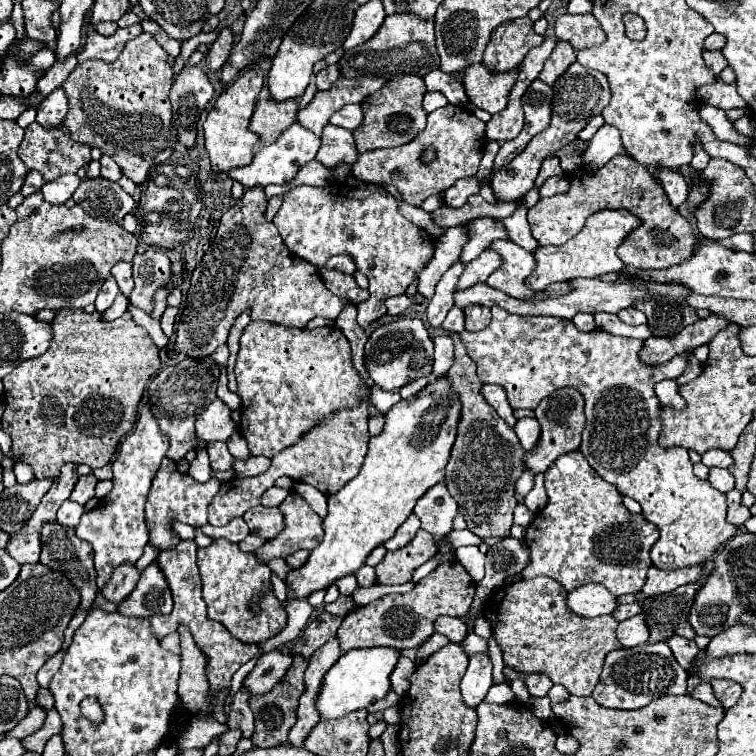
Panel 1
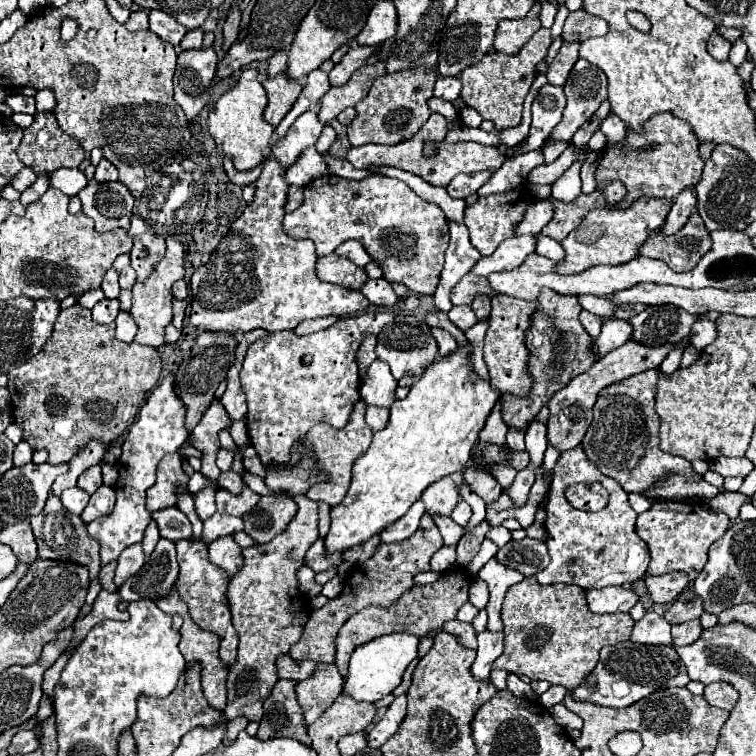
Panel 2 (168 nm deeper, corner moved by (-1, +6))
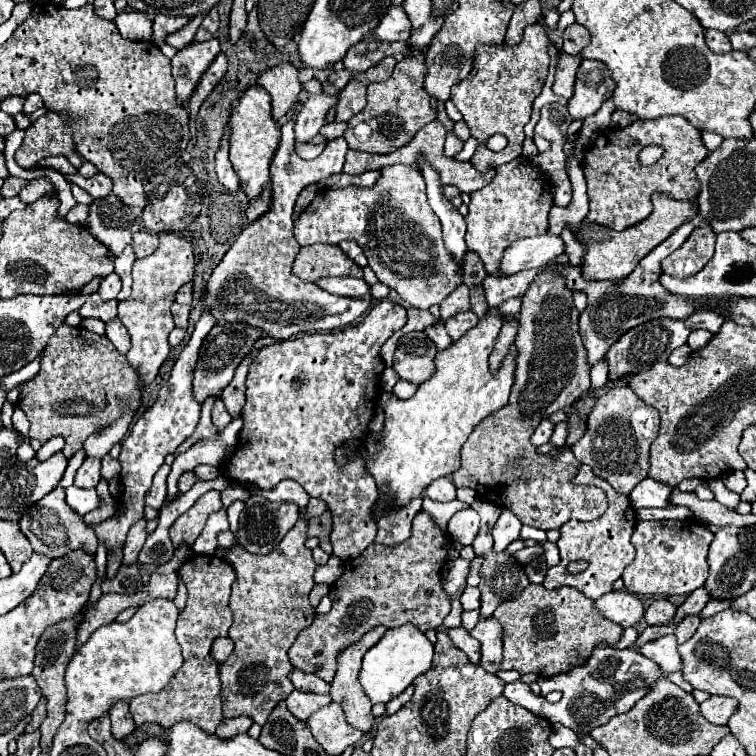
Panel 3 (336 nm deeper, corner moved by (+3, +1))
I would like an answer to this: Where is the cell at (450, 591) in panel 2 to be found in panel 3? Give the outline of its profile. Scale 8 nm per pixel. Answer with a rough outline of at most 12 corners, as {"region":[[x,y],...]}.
{"region":[[387,628],[367,632],[337,658],[333,702],[345,720],[371,732],[375,716],[359,682],[361,658]]}

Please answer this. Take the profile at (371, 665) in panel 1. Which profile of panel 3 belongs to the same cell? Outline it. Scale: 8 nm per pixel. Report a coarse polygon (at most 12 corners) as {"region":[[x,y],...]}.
{"region":[[413,624],[365,654],[361,686],[387,704],[431,668],[433,644]]}

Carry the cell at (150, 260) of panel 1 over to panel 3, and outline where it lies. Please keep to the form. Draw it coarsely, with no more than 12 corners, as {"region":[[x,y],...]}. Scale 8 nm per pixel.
{"region":[[143,228],[133,232],[137,258],[153,254],[157,234]]}

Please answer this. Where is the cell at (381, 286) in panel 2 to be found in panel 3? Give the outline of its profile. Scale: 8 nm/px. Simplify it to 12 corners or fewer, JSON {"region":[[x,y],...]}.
{"region":[[357,278],[315,282],[329,294],[367,296],[369,284]]}

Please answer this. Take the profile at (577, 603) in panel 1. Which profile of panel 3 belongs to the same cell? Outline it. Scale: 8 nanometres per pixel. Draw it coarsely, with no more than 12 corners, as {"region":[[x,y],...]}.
{"region":[[609,592],[595,608],[621,628],[639,624],[643,602],[629,592]]}

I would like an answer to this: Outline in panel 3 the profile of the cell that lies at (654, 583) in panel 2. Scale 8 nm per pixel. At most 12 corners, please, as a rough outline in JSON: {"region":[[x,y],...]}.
{"region":[[655,600],[647,612],[647,624],[671,624],[677,606]]}

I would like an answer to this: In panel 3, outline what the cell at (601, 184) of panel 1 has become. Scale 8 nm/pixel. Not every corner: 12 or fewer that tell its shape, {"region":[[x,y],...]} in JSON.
{"region":[[695,228],[687,242],[663,260],[663,272],[687,278],[703,270],[717,234]]}

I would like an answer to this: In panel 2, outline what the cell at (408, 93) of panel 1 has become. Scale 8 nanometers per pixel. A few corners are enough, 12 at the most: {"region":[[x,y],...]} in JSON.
{"region":[[433,69],[377,77],[347,127],[353,147],[395,145],[431,115]]}

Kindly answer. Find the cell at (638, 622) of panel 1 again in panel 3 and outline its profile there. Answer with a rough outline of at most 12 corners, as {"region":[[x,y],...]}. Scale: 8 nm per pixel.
{"region":[[673,634],[645,644],[641,654],[665,674],[683,668]]}

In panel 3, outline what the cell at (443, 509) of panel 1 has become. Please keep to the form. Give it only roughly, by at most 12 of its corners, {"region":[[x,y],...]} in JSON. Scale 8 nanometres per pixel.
{"region":[[439,478],[425,494],[431,500],[455,500],[455,486],[449,478]]}

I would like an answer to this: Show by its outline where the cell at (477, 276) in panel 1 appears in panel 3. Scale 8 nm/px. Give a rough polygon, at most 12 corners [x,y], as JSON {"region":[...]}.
{"region":[[561,236],[517,240],[503,254],[499,276],[543,268],[565,252]]}

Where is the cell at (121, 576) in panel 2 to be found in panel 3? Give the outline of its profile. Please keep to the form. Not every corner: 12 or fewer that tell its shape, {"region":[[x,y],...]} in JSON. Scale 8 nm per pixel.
{"region":[[147,520],[129,528],[123,564],[133,564],[147,538]]}

